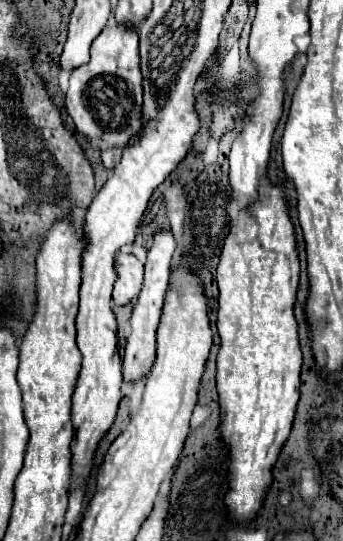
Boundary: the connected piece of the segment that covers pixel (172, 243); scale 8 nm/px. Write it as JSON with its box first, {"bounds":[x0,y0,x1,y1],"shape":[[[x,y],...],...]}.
{"bounds":[123,229,177,381],"shape":[[[157,229],[153,233],[153,241],[151,241],[151,247],[147,251],[147,261],[145,261],[145,283],[143,283],[137,303],[133,305],[133,313],[131,313],[131,335],[127,337],[125,359],[123,359],[123,379],[125,381],[137,381],[141,375],[147,375],[153,365],[155,331],[157,331],[157,323],[161,317],[161,307],[163,307],[167,283],[169,283],[171,257],[173,257],[175,247],[177,247],[177,241],[175,241],[171,229]]]}

